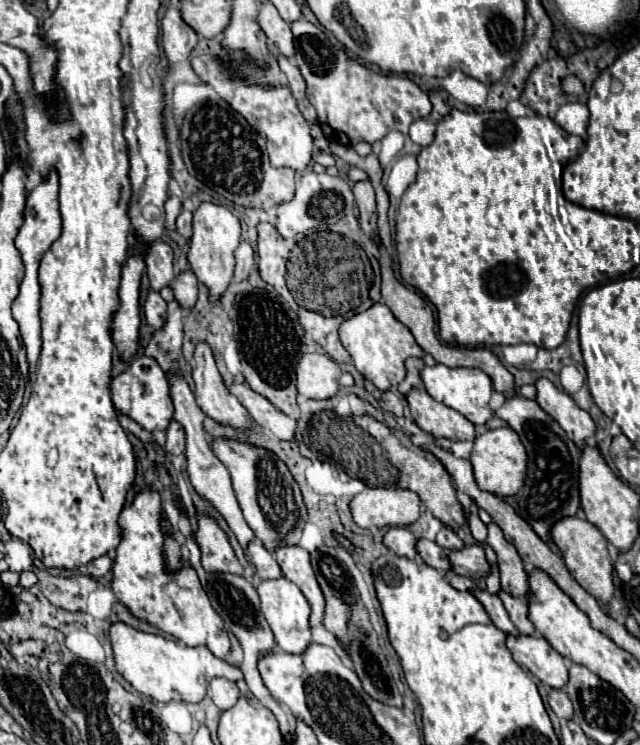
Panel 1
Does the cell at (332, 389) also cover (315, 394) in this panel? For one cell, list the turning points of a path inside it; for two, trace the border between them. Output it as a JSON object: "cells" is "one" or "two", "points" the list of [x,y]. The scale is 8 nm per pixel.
{"cells":"one","points":[[323,390]]}

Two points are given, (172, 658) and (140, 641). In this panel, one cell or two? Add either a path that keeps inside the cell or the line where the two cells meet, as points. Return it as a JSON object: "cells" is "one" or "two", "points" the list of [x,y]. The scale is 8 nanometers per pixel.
{"cells":"one","points":[[157,644]]}

